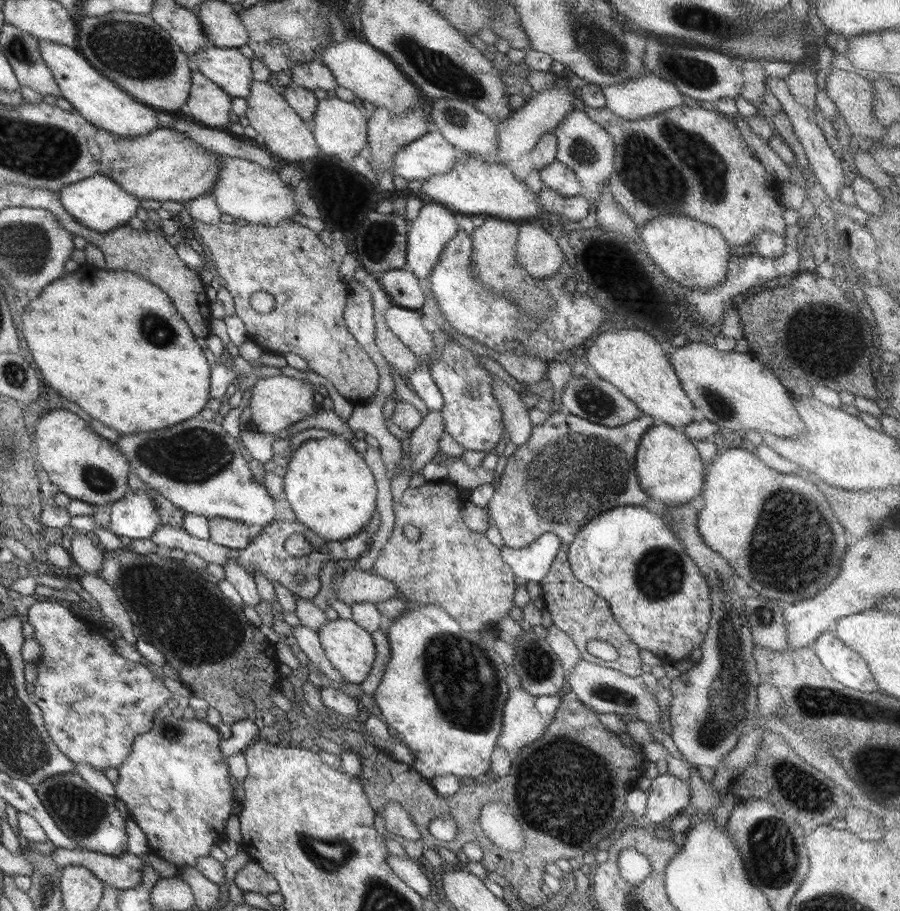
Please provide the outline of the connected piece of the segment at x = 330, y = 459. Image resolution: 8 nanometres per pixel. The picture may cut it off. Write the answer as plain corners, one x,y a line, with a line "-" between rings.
327,434
319,440
308,440
291,454
283,477
286,500
297,520
310,531
328,541
342,541
360,532
369,524
377,512
377,485
375,469
367,466
362,454
356,452
346,439
335,434

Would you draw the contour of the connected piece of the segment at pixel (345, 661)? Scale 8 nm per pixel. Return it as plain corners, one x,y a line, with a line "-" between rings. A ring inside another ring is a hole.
338,618
322,624
318,630
318,637
326,658
332,662
334,669
338,670
346,682
360,684
366,680
372,670
376,654
373,636
368,631
358,626
352,619

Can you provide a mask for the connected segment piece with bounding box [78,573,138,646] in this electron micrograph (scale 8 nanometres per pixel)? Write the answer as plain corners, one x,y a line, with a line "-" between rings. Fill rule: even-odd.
87,573
85,577
78,578
78,581
98,601
102,614
110,618
110,621
119,628
122,638
136,646
138,634
114,589
94,573

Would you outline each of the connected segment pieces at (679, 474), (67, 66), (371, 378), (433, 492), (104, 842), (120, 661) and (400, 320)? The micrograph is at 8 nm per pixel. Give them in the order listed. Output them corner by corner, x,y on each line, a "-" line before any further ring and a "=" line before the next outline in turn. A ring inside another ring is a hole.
665,423
650,427
638,445
635,462
642,491
659,503
668,506
689,504
702,495
706,465
701,460
695,443
679,428
=
39,40
40,54
48,65
61,95
96,128
108,130
122,138
134,138
138,134
148,134
159,127
157,111
139,103
134,97
114,85
99,70
96,70
77,47
62,46
50,41
=
292,220
280,222
276,227
264,227
254,223
239,226
235,223
207,225
197,221
193,231
202,239
212,252
213,262
217,272
226,281
225,288
233,296
235,314
244,322
247,328
248,341
254,342
264,351
285,355
292,352
304,359
309,370
324,376
337,388
340,395
353,404
363,404
377,390
380,375
378,368
369,354
360,346
346,327
344,311
348,285
339,280
338,268
348,249
346,244
322,244
322,238
316,236
310,228
-
258,290
264,290
275,298
274,310
268,314
258,314
250,306
250,296
=
426,482
419,488
408,487
402,499
395,502
393,510
394,516
396,514
396,526
393,526
392,535
370,572
396,583
400,592
408,598
409,608
436,604
444,608
460,624
462,630
479,632
489,626
496,626
502,617
510,614
515,606
513,600
518,585
513,571
502,559
500,548
490,543
485,533
476,533
466,526
461,513
463,504
462,490
457,486
-
406,524
420,528
421,536
416,542
411,542
404,535
403,528
=
74,772
50,776
50,778
46,778
39,785
36,785
35,789
48,814
56,822
56,826
82,849
114,857
127,856
127,820
116,809
114,803
116,796
97,792
80,775
76,775
=
55,600
38,601
30,607
24,620
27,620
30,624
32,624
34,627
33,638
36,639
36,641
40,643
40,647
42,647
42,656
40,656
39,660
36,662
38,675
36,680
33,682
34,692
30,695
30,697
32,702
35,702
35,704
42,710
44,727
46,727
46,731
48,731
48,734
52,737
52,741
54,741
56,747
58,747
64,755
68,756
75,765
86,763
102,772
104,772
106,768
117,769
120,765
122,765
122,763
124,763
124,759
126,759
126,757
128,757
128,755
132,752
134,739
139,734
144,734
152,729
154,722
158,718
160,708
162,708
168,698
171,697
171,692
164,685
164,680
158,678
158,676
154,676
153,672
146,667
146,665
140,662
132,662
122,657
116,651
113,642
110,642
110,640
100,634
96,634
90,626
86,626
86,624
80,621
80,618
74,616
70,610
55,602
=
392,305
386,312
386,322
392,332
412,351
416,356
422,358
426,355
435,357
438,353
434,341
432,341
432,333
422,325
422,313
410,309
402,308
398,305

